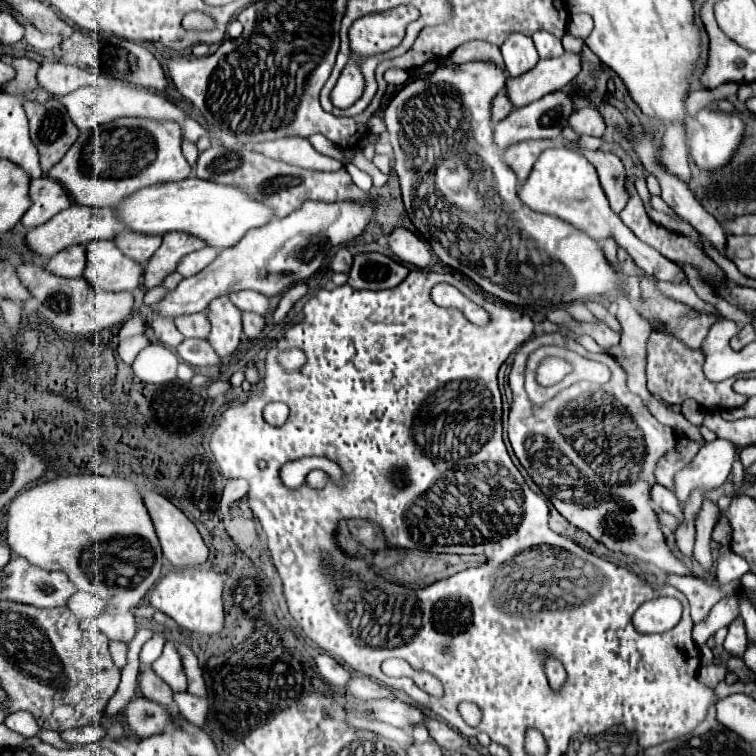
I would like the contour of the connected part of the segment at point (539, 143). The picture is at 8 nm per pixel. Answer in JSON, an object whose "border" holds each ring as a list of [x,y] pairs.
{"border":[[[537,139],[537,141],[521,141],[517,145],[511,145],[509,149],[505,149],[503,153],[503,159],[505,163],[515,171],[519,183],[523,183],[531,169],[533,169],[533,163],[537,161],[537,157],[541,155],[541,151],[545,151],[547,147],[553,147],[555,143],[549,141],[549,139]]]}

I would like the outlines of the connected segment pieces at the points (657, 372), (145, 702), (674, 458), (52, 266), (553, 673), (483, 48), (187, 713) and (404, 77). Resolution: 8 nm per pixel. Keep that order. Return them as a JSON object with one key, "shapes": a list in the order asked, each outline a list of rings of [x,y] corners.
{"shapes":[[[[653,331],[651,337],[649,337],[649,341],[647,341],[647,367],[645,367],[645,371],[647,371],[647,389],[649,389],[649,393],[651,393],[653,397],[665,401],[667,405],[681,405],[685,399],[695,399],[695,401],[697,401],[703,409],[707,409],[707,411],[711,411],[711,409],[713,409],[713,411],[721,411],[721,409],[741,407],[741,405],[747,401],[747,397],[737,395],[737,393],[731,389],[731,385],[733,385],[739,377],[743,377],[743,375],[731,377],[731,379],[721,381],[721,383],[709,381],[709,379],[703,375],[703,355],[701,355],[701,349],[695,349],[695,351],[685,349],[685,345],[681,345],[677,339],[669,337],[669,335],[663,335],[663,333],[655,333],[655,331]]],[[[135,697],[125,707],[125,723],[129,725],[133,737],[143,739],[161,733],[169,723],[173,723],[167,709],[163,709],[159,703],[153,703],[145,697]]],[[[681,437],[677,441],[677,447],[673,451],[669,451],[665,457],[661,457],[661,461],[657,463],[657,469],[655,469],[657,483],[667,487],[669,491],[673,491],[675,473],[681,471],[685,465],[689,465],[689,461],[693,461],[697,451],[699,451],[697,441],[693,441],[689,437]]],[[[73,245],[59,251],[49,259],[47,269],[59,277],[81,277],[85,271],[85,247]]],[[[547,659],[545,671],[547,671],[547,679],[551,688],[554,691],[559,692],[565,679],[567,679],[567,673],[565,673],[563,665],[561,665],[559,661],[555,661],[555,659]]],[[[469,41],[465,45],[459,45],[453,53],[451,53],[453,63],[471,63],[471,61],[489,61],[495,63],[499,69],[505,71],[503,57],[497,45],[491,45],[487,41]]],[[[189,691],[175,693],[175,703],[179,707],[179,713],[191,721],[193,725],[203,725],[207,717],[207,699],[191,695]]],[[[393,67],[393,69],[387,69],[387,71],[385,71],[385,81],[391,83],[391,85],[403,85],[403,83],[409,81],[409,77],[409,72],[405,71],[405,69]]]]}

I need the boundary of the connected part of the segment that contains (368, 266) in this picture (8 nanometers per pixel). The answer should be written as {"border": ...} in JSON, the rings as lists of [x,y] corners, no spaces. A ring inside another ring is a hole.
{"border":[[[379,253],[355,255],[347,283],[353,289],[393,289],[407,275],[409,269],[391,257]]]}

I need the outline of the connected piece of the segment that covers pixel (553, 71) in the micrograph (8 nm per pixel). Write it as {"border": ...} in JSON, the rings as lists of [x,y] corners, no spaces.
{"border":[[[565,51],[561,57],[541,59],[531,71],[521,77],[511,77],[507,95],[515,107],[529,105],[543,95],[567,87],[581,71],[581,53]]]}

